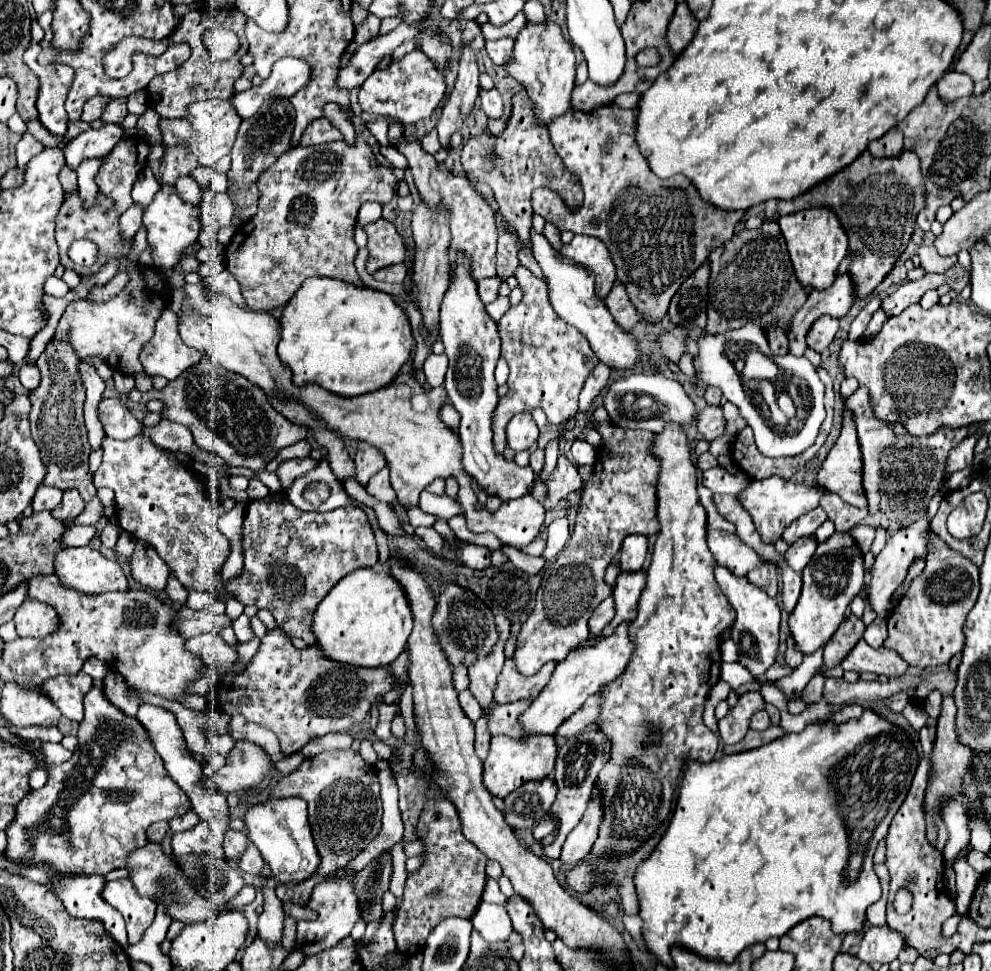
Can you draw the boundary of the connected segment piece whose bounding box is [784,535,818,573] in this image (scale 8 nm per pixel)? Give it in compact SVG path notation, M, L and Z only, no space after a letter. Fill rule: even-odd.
M814 535L802 537L802 539L798 539L794 545L790 545L790 549L784 553L784 559L786 559L788 567L800 573L800 571L808 565L808 561L812 559L816 545L818 545L818 543L816 543Z

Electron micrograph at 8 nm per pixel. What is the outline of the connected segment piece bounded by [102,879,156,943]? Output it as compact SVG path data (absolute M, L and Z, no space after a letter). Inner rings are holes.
M130 879L110 881L102 889L102 897L122 913L128 931L128 943L138 943L156 915L156 903L138 895Z

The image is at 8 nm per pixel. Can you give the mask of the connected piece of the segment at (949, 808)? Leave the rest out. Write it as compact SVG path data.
M946 801L942 805L942 821L948 829L948 843L944 845L946 867L954 867L956 859L970 845L970 819L962 801Z

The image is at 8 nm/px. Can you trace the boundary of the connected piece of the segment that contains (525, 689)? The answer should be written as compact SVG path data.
M506 657L504 669L498 677L494 699L498 703L510 703L510 701L520 701L520 699L536 699L538 693L546 687L554 667L556 667L556 663L548 661L546 665L542 665L542 669L538 673L526 677L522 673L518 673L518 669L514 669L514 661L510 661Z

